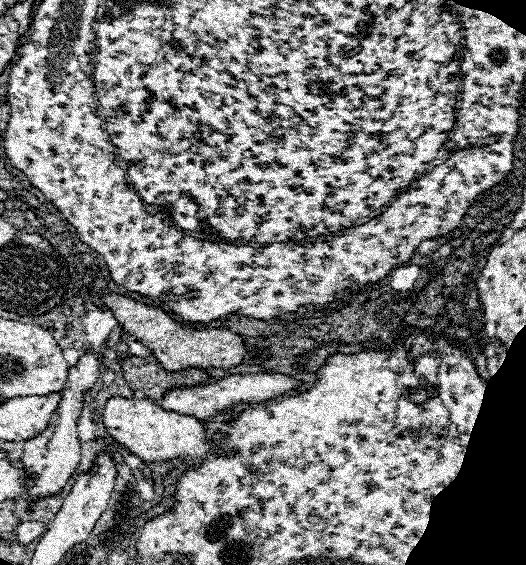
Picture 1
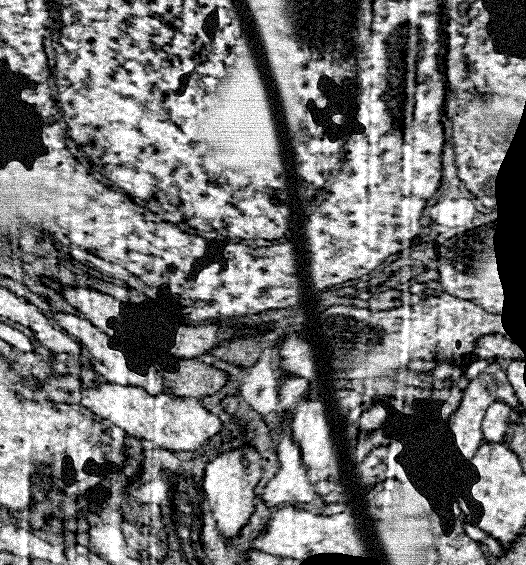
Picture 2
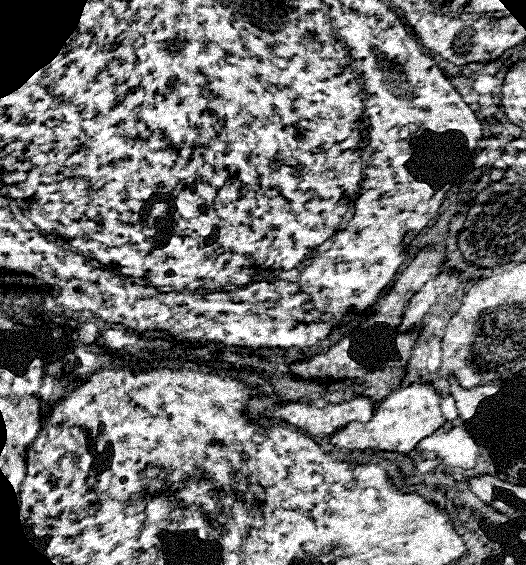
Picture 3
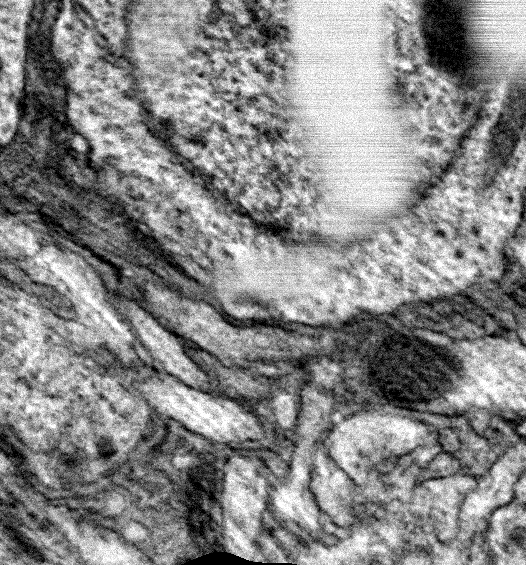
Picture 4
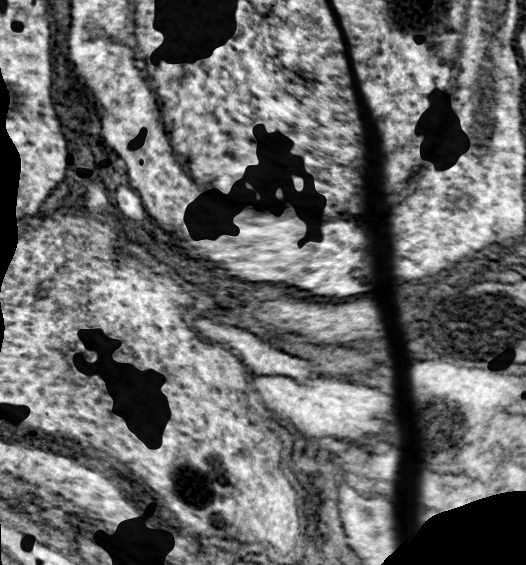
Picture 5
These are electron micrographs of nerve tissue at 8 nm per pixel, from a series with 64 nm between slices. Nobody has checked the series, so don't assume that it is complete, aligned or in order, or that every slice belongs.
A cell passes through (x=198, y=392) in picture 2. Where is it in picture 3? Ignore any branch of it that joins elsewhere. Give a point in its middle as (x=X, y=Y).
(x=392, y=367)

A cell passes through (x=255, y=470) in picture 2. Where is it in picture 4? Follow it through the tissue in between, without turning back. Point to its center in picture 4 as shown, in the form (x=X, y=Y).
(x=245, y=495)

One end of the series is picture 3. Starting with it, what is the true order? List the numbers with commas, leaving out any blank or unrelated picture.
3, 5, 1, 4, 2

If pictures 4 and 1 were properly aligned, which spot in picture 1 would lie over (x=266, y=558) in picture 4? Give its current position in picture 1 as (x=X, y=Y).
(x=51, y=517)

